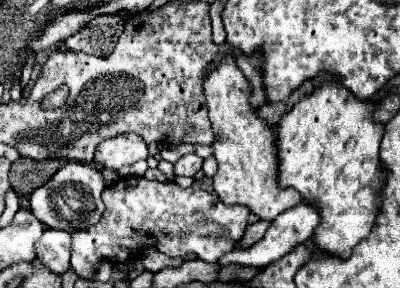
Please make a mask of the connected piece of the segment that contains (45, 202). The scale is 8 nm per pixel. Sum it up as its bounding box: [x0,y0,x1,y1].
[29,162,105,232]

